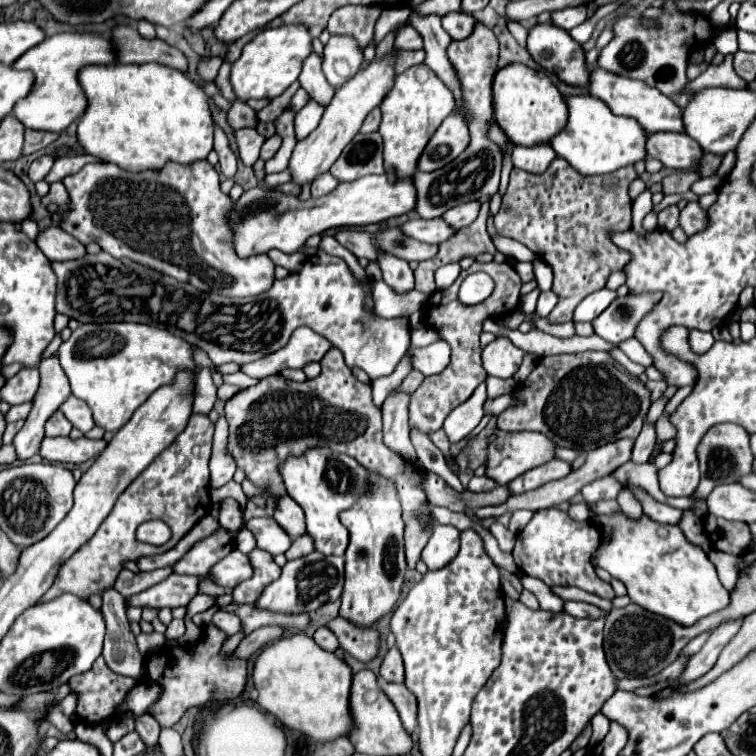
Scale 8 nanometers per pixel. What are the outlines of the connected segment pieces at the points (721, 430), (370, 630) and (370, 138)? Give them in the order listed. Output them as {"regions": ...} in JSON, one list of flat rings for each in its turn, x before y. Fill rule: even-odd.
{"regions":[[[720,423,706,431,702,441,696,449,698,461,700,461,700,473,702,481,694,493,694,497,706,497,716,485,720,483,736,483,744,473,752,471,752,451,750,451,750,433,744,431,740,425,734,423]],[[334,617,326,625,338,639,340,647,358,661,370,661,378,653,378,631,374,627,358,627,344,617]],[[358,133,330,167,338,181,356,181,364,175,384,173,382,165,382,137,380,133]]]}

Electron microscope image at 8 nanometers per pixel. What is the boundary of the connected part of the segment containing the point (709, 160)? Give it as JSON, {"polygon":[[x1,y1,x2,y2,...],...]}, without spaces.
{"polygon":[[704,151,704,155,702,155,702,159,700,159,700,169,698,169,698,175,700,177,710,177,710,175,714,175,716,171,718,171,718,167,720,167,720,163,722,163,722,155,712,155,712,153,708,153,708,151]]}

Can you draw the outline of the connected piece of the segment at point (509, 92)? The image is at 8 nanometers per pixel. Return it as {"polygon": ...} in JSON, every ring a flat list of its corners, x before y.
{"polygon":[[512,63,498,69,492,81,492,95,494,119,516,145,530,147,532,143,548,143,548,139,562,131,568,121,568,107,560,91,546,77,546,73,534,71,526,65]]}

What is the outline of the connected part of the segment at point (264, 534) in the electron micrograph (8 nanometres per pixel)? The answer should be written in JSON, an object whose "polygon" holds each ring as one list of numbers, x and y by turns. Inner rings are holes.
{"polygon":[[252,519,252,533,258,541,258,547,268,551,270,555,286,553,292,545,290,535,274,521,274,519]]}

